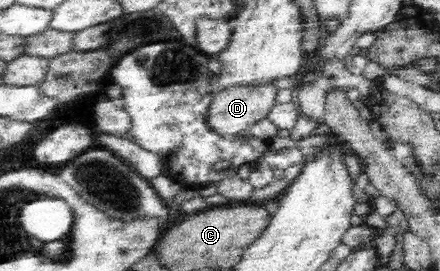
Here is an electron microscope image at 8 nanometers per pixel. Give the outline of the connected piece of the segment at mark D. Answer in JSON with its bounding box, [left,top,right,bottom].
[210,81,278,135]

